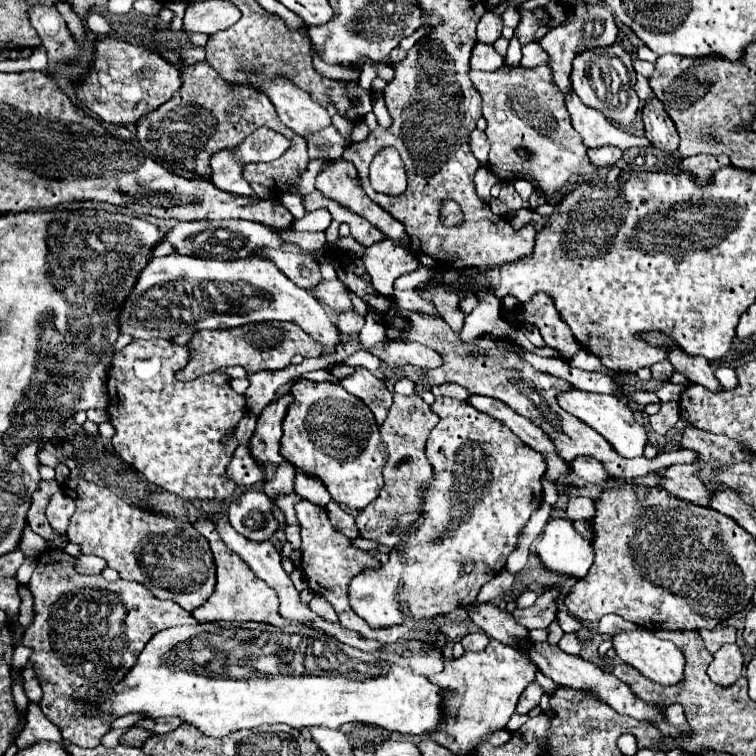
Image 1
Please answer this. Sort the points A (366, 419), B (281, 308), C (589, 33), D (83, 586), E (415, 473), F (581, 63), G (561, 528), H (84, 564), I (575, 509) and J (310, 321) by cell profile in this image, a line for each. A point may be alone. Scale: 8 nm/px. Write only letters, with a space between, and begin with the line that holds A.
A
B J
C
D
E
F
G
H
I

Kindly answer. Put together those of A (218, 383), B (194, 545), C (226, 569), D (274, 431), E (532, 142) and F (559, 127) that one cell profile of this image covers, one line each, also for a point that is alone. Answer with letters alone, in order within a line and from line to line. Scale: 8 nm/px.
A
B
C
D
E F

